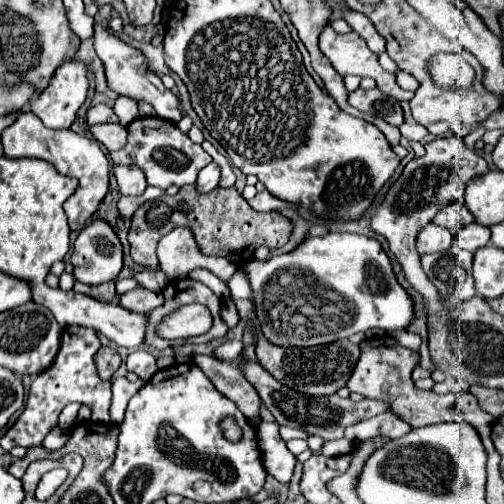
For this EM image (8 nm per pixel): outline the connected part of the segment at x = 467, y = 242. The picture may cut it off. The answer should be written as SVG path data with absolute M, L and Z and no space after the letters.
M470 223L470 225L462 227L458 231L458 235L454 237L454 245L462 247L466 251L472 251L472 253L488 243L490 243L490 229L480 223Z

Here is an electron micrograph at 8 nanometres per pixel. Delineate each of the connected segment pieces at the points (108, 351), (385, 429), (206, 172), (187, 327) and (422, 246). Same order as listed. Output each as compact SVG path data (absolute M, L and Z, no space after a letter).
M100 347L96 363L98 363L98 375L100 375L100 379L110 381L112 375L116 373L116 369L120 367L122 359L120 359L120 355L118 355L118 351L114 347Z
M380 413L378 417L372 417L368 421L362 421L350 429L346 429L346 437L352 441L352 443L362 443L366 439L372 439L372 437L388 437L388 439L394 439L394 437L402 437L410 431L410 425L408 423L402 423L402 419L398 419L396 415L392 413Z
M212 161L210 165L206 165L206 167L198 173L196 191L198 191L198 193L210 193L212 189L218 187L218 181L220 181L220 169L218 169L218 165Z
M186 305L174 311L160 327L160 335L166 339L178 339L178 337L190 337L190 335L202 335L210 331L212 327L212 315L202 305Z
M428 223L418 233L418 239L416 239L416 249L420 255L448 251L450 245L452 245L452 233L446 227L440 227L436 223Z

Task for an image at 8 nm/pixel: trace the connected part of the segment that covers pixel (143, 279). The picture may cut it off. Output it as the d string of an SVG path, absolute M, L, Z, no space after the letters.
M144 269L144 271L136 273L134 279L144 289L150 289L150 291L156 291L156 293L162 293L162 289L166 287L166 283L170 283L170 279L166 277L166 273L162 273L160 269Z

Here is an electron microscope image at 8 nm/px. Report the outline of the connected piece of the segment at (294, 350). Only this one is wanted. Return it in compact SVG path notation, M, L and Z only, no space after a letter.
M237 300L234 302L239 315L243 319L250 319L256 328L258 341L256 341L256 357L258 363L282 385L306 393L306 395L332 395L340 387L346 385L350 379L358 359L360 359L360 347L350 343L348 339L340 339L328 345L318 345L318 347L280 347L264 339L260 323L255 314L255 306L251 300Z

